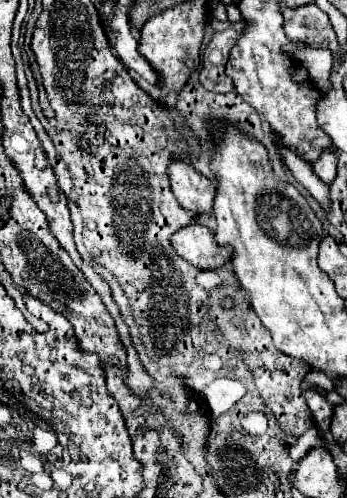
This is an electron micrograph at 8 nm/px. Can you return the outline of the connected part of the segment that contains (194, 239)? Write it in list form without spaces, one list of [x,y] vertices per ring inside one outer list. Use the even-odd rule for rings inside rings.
[[[198,221],[176,231],[172,235],[172,247],[180,257],[198,269],[222,267],[232,257],[232,247],[220,247],[214,233]]]

